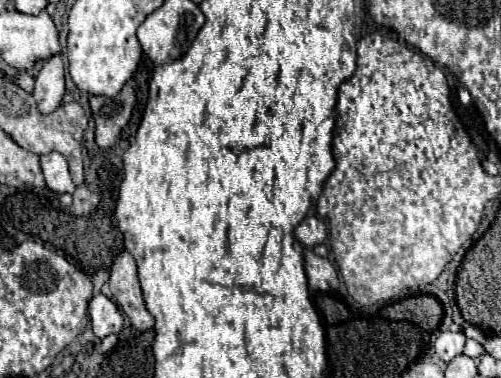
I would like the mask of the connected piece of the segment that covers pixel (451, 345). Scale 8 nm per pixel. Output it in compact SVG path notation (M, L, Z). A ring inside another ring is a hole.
M442 331L438 333L438 337L432 341L432 347L436 351L436 355L442 359L442 361L452 361L456 355L462 353L462 347L466 343L466 335L460 331L460 333L452 333L452 331Z

